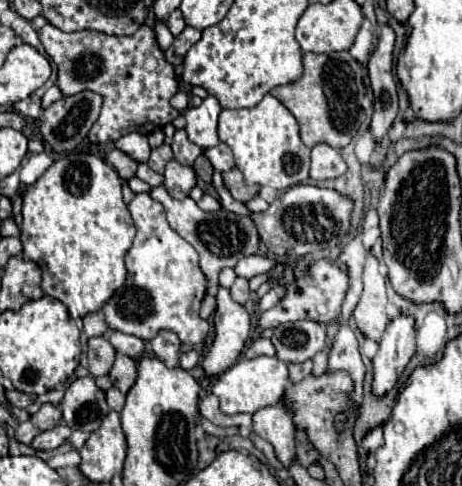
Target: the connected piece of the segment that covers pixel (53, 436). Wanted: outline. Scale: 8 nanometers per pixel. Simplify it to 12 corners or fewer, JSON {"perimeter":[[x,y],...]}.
{"perimeter":[[59,424],[41,432],[31,442],[33,450],[55,450],[71,436],[69,426]]}

